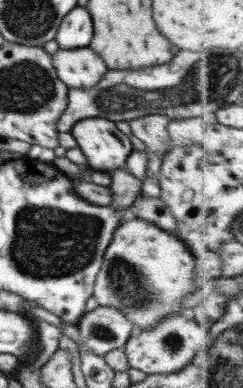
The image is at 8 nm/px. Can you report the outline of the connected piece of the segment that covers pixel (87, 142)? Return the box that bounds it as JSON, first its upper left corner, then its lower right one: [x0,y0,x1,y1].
[70,117,134,173]

